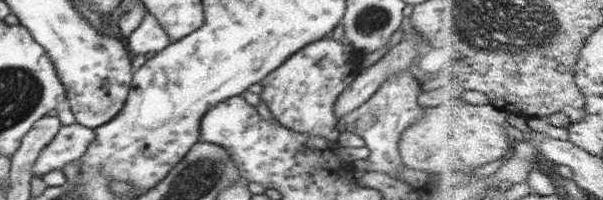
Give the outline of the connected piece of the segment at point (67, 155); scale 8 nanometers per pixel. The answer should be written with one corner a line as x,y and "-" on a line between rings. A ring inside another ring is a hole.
78,122
61,126
54,139
40,152
33,165
33,176
42,177
49,171
62,169
66,163
78,163
94,138
94,129

